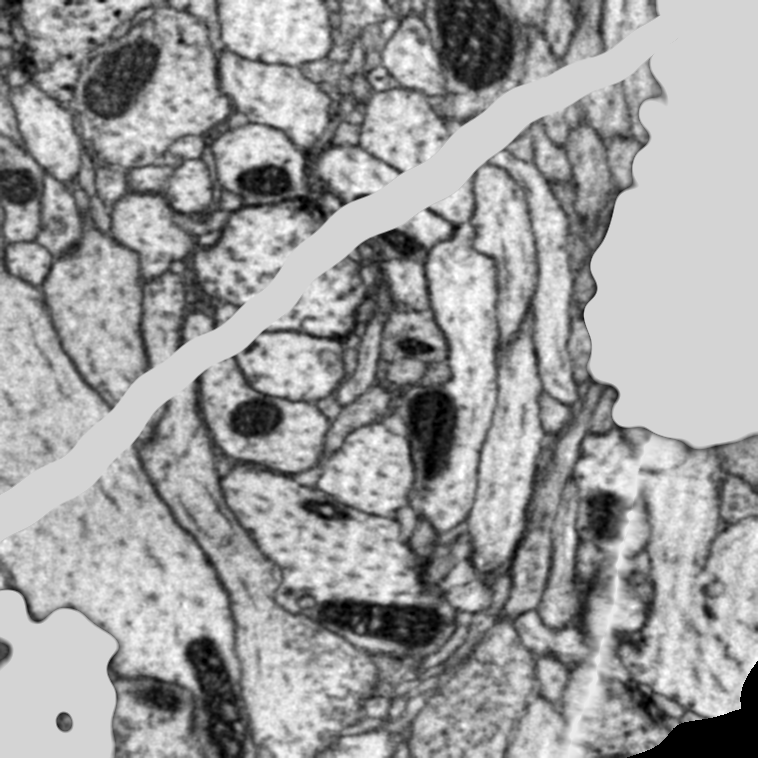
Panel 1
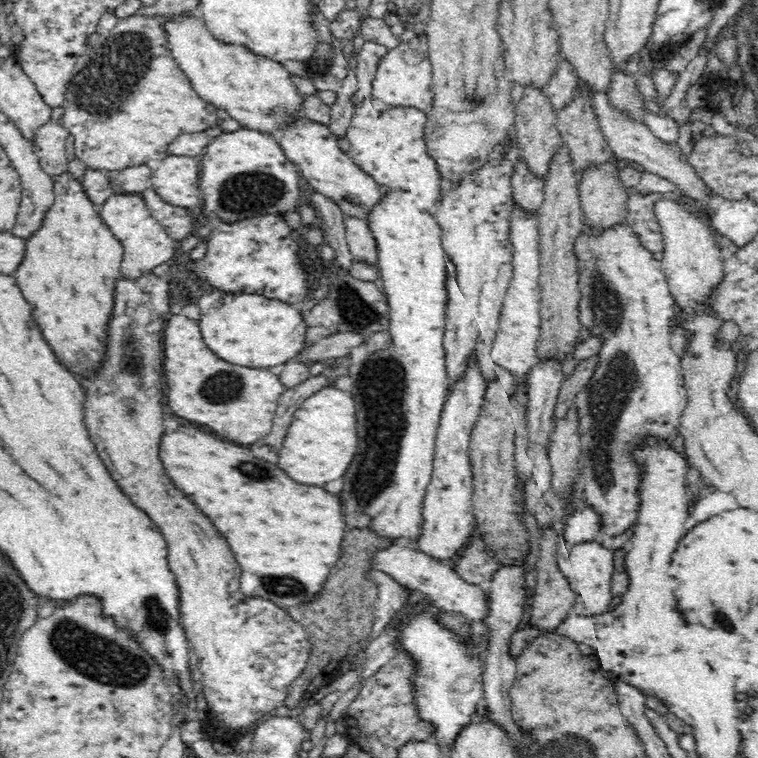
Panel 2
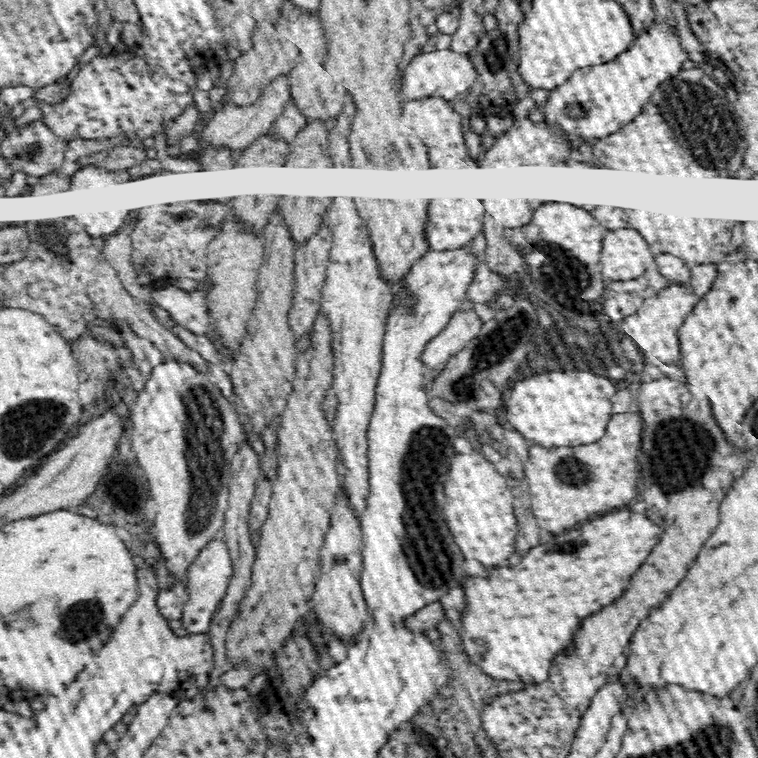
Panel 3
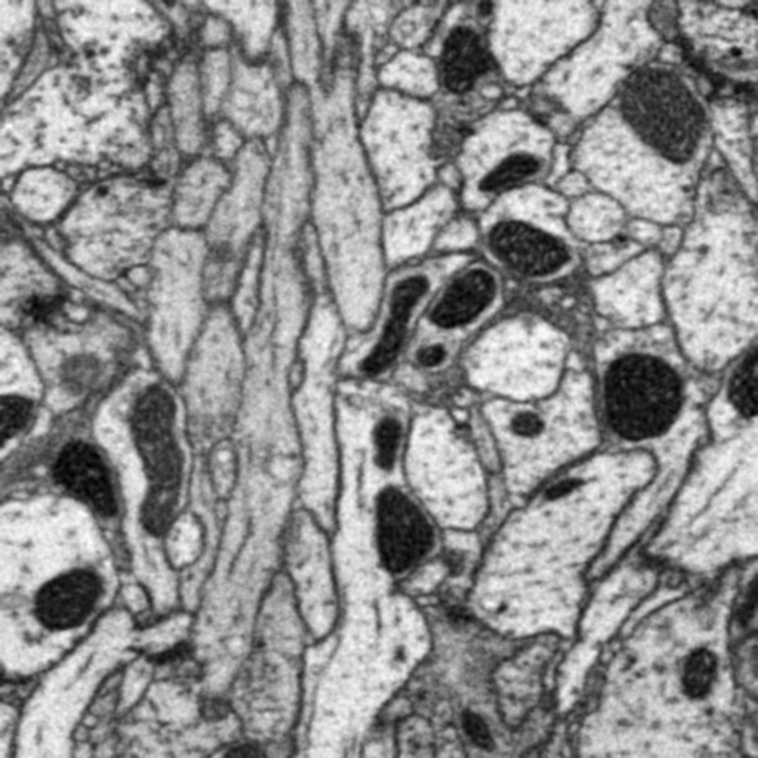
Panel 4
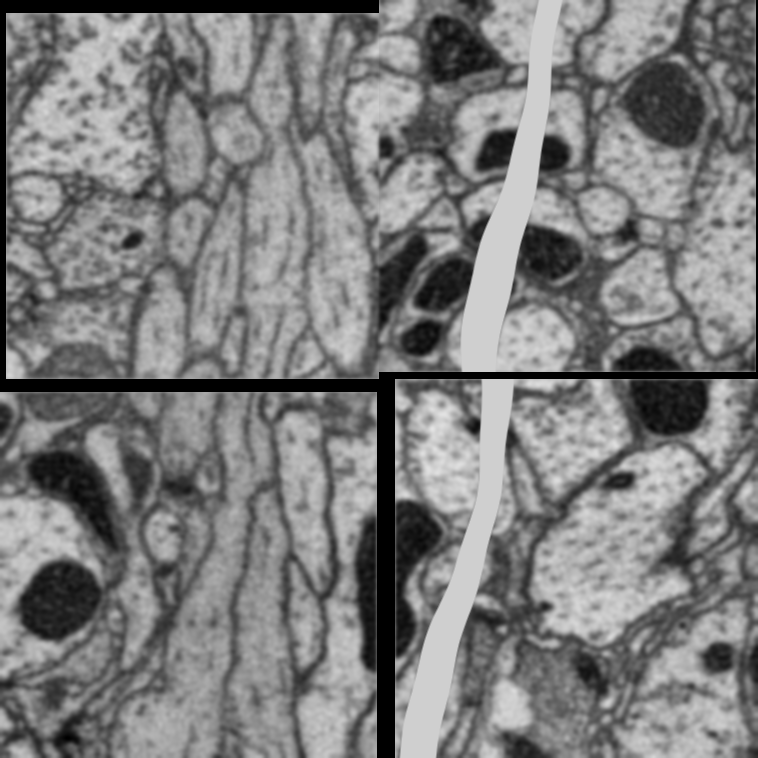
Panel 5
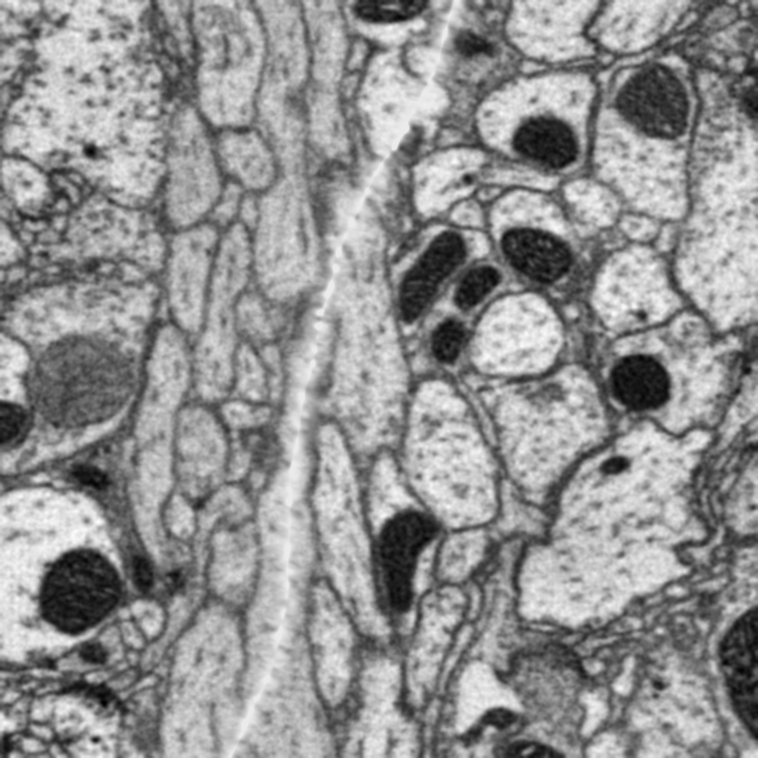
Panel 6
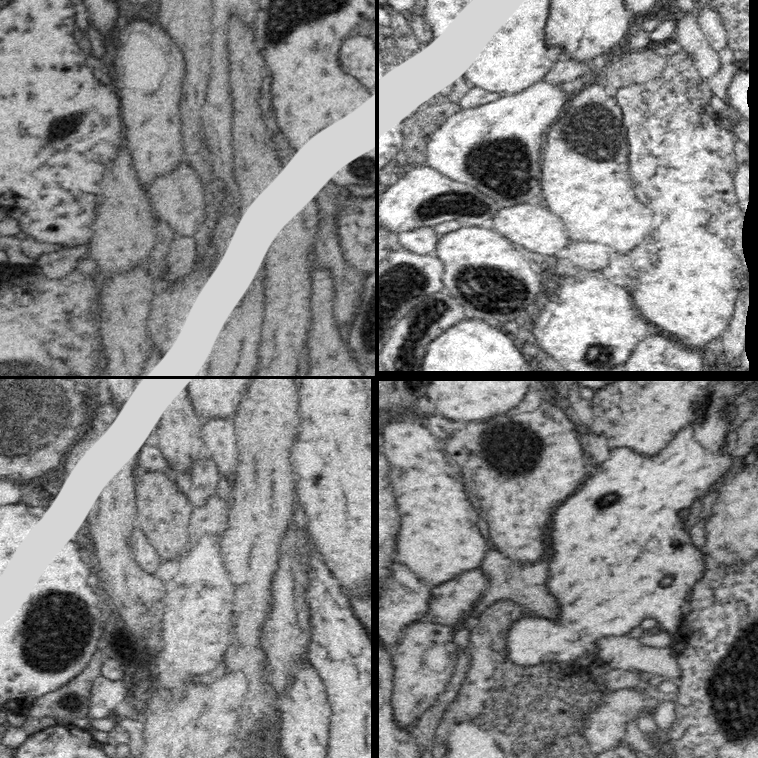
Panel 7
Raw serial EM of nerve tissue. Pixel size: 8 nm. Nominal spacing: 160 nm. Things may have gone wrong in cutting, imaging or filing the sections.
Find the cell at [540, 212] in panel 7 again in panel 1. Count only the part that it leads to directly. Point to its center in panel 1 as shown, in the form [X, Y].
[188, 190]

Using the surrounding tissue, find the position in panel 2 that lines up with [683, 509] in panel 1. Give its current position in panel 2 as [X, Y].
[655, 504]

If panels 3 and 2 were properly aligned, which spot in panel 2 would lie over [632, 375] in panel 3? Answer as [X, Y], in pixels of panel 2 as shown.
[185, 280]

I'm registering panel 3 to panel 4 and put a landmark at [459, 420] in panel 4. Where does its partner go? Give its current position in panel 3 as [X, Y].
[497, 458]

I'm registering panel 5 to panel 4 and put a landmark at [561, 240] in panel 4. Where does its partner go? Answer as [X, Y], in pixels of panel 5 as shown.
[572, 236]

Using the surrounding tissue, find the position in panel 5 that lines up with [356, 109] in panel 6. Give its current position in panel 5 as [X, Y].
[340, 108]

